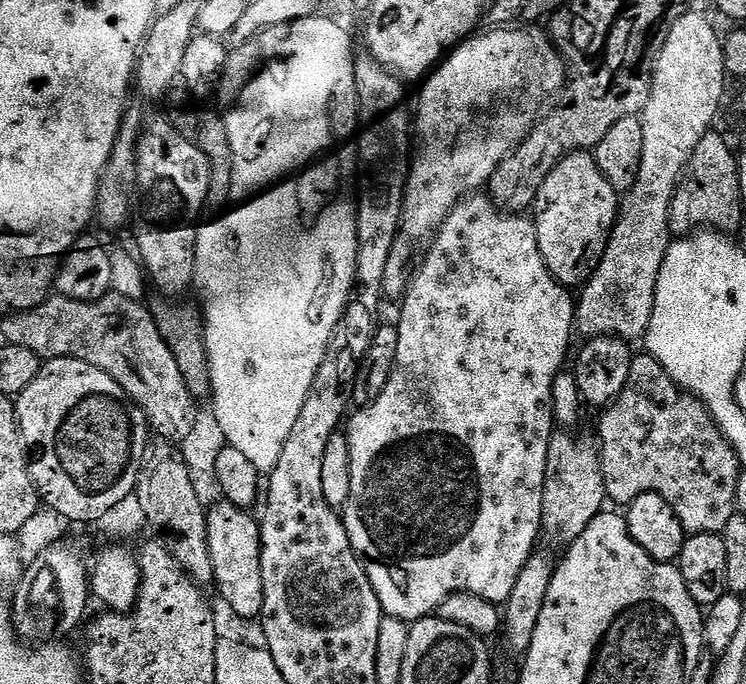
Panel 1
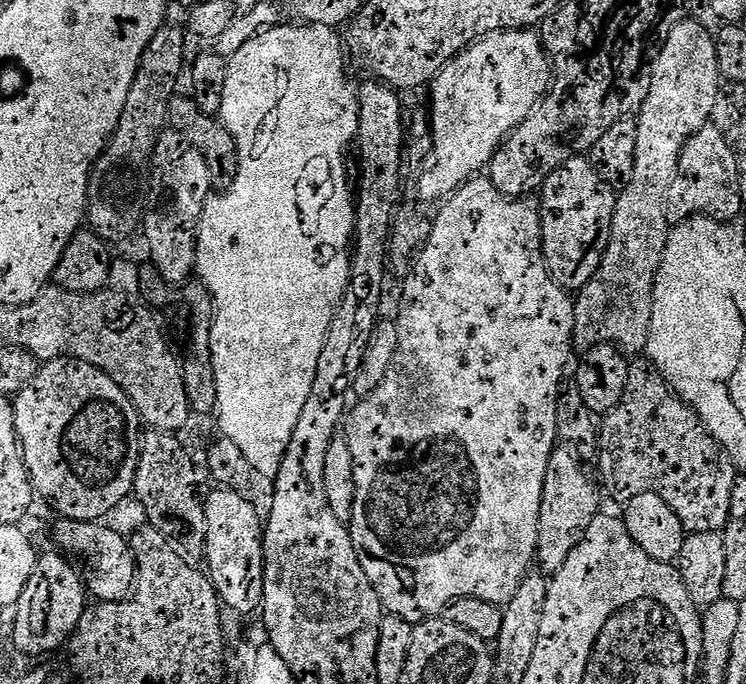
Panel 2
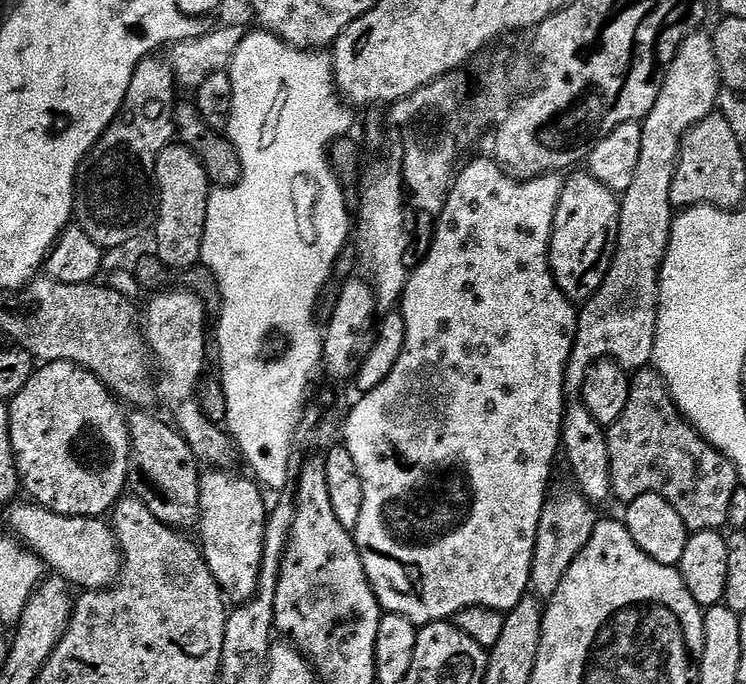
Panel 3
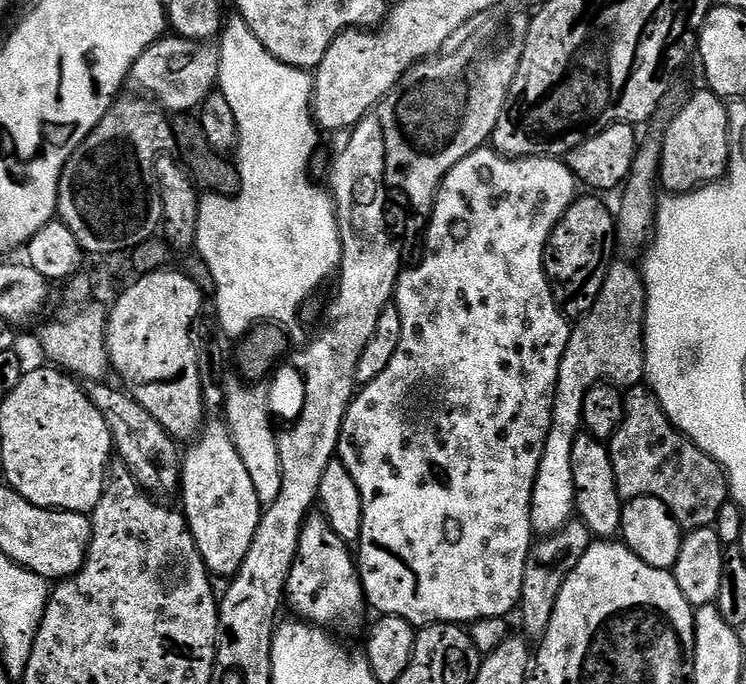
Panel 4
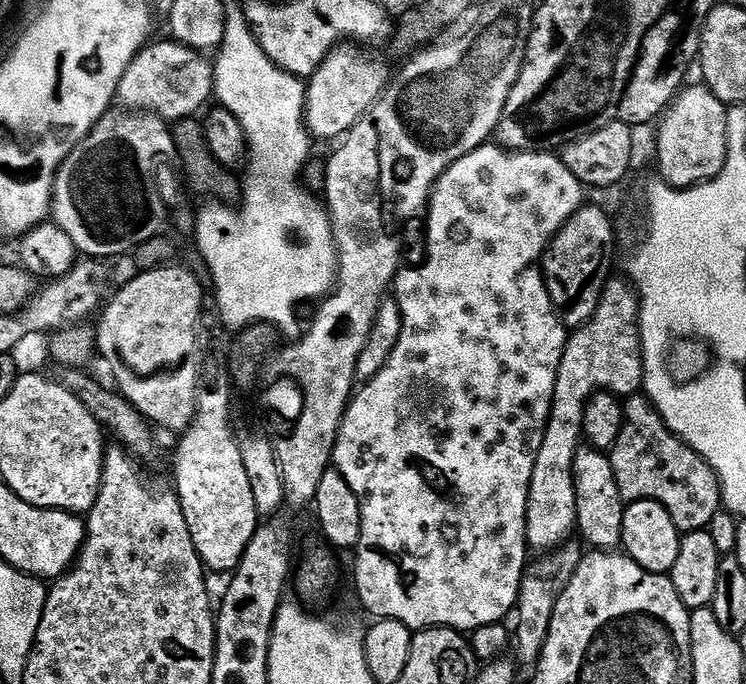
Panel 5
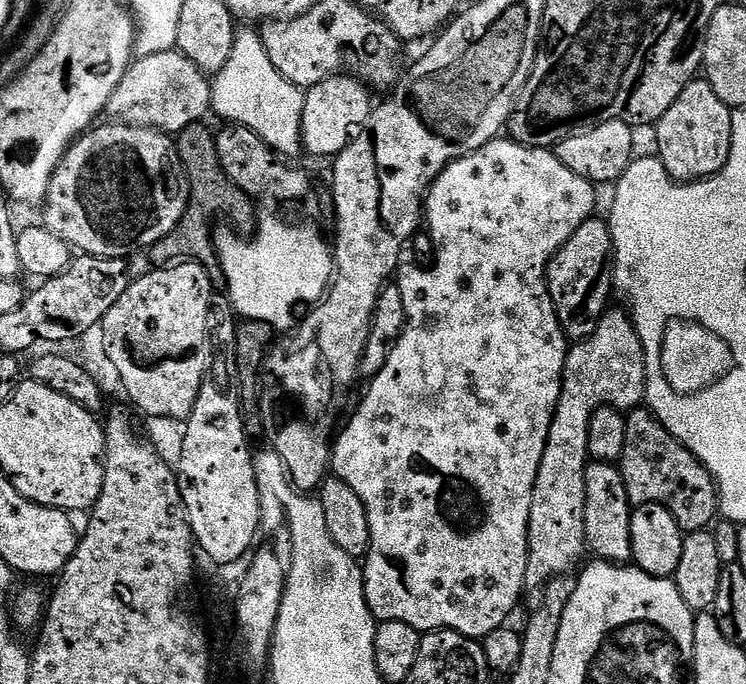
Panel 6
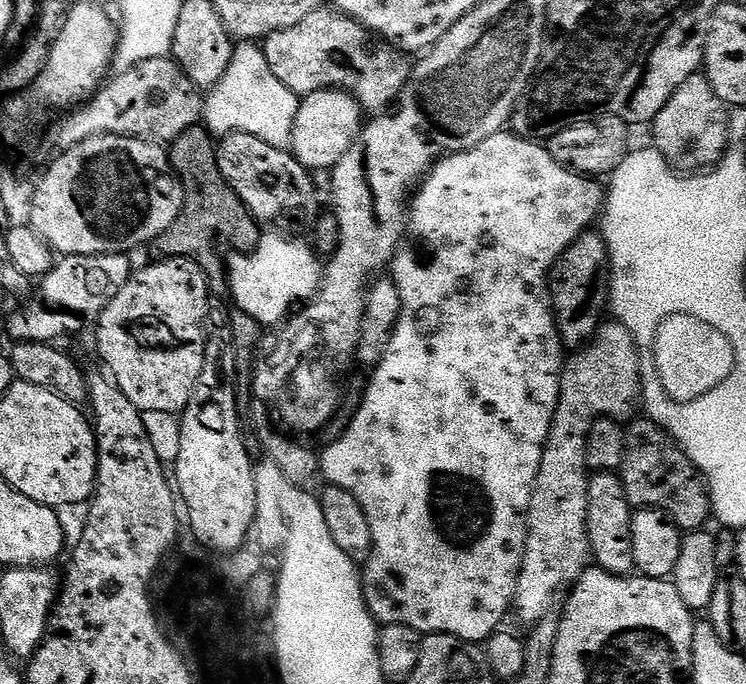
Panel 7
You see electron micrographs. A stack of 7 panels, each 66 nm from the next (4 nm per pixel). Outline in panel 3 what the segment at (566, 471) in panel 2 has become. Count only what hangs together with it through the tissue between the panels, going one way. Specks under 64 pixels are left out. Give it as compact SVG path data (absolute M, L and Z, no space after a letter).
M579 491L560 492L555 496L556 493L545 503L542 510L532 555L530 588L540 598L551 598L558 586L562 586L562 578L566 570L570 570L570 562L574 562L574 558L582 554L586 542L590 542L590 534L594 534L594 526L598 519L597 509Z

